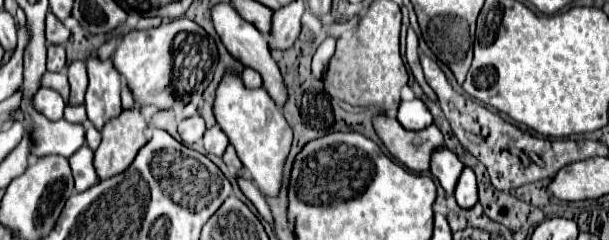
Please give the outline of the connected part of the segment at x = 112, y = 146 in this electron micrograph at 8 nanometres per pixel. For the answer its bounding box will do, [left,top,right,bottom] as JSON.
[95,104,147,180]

